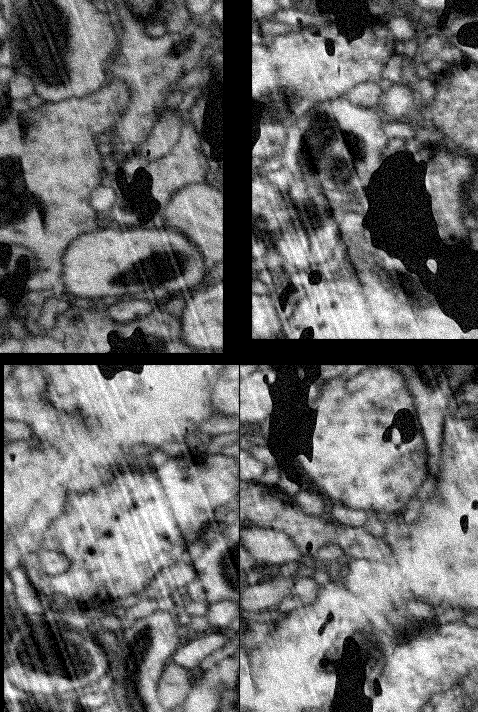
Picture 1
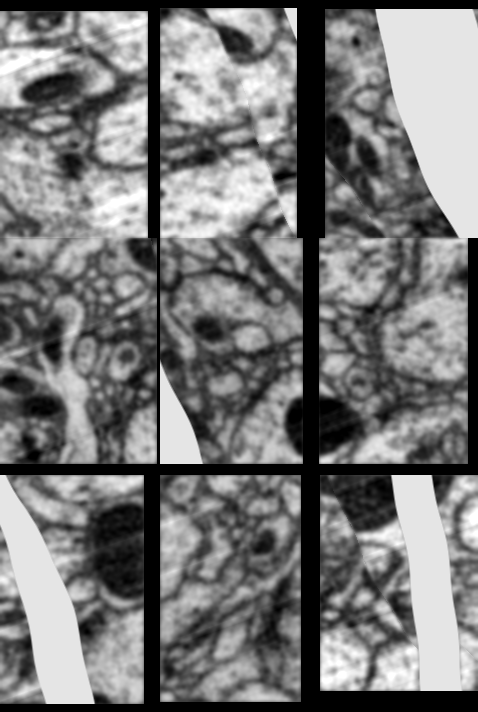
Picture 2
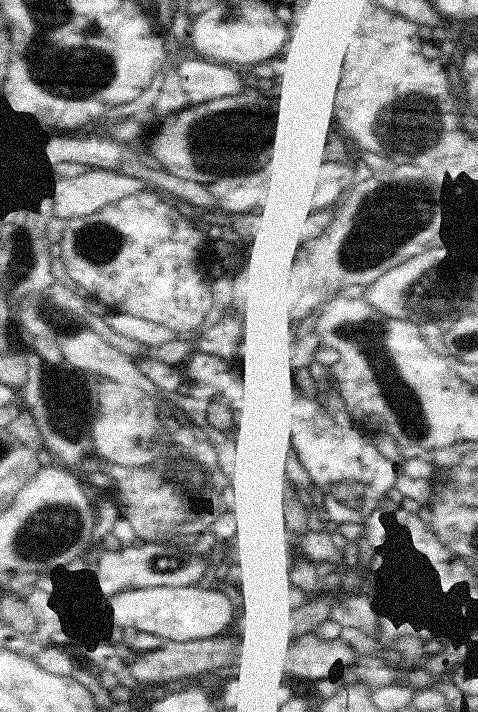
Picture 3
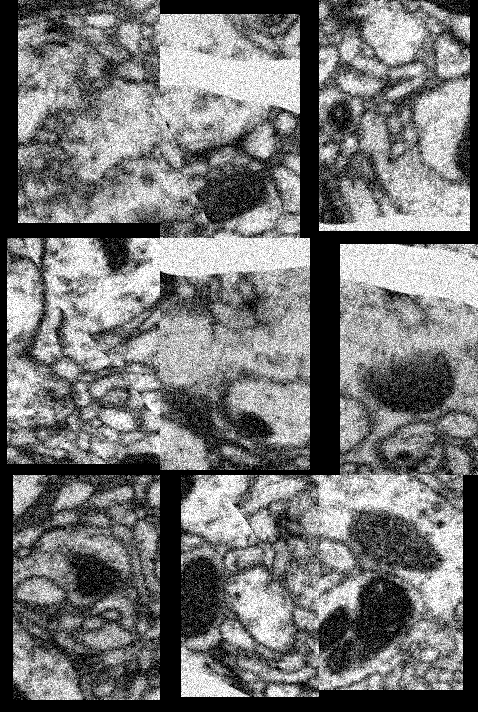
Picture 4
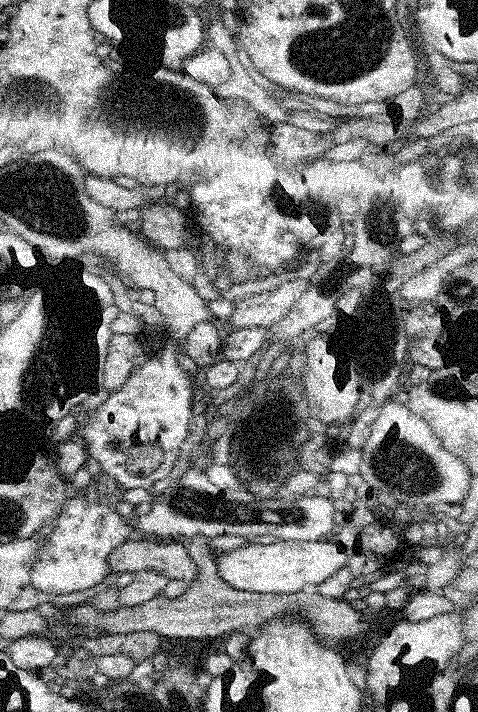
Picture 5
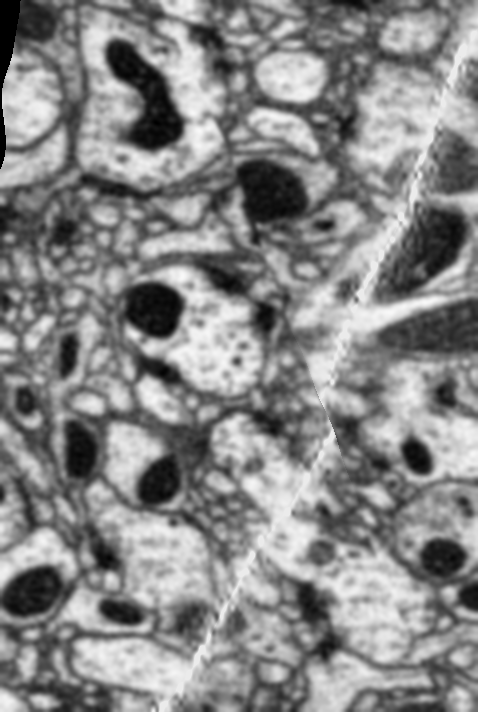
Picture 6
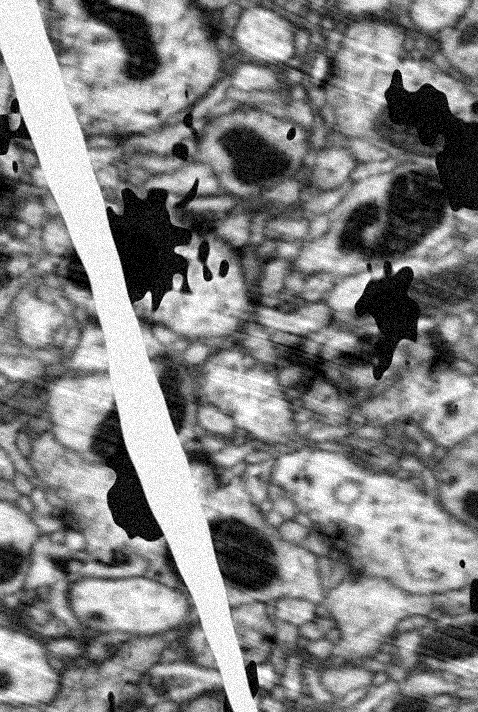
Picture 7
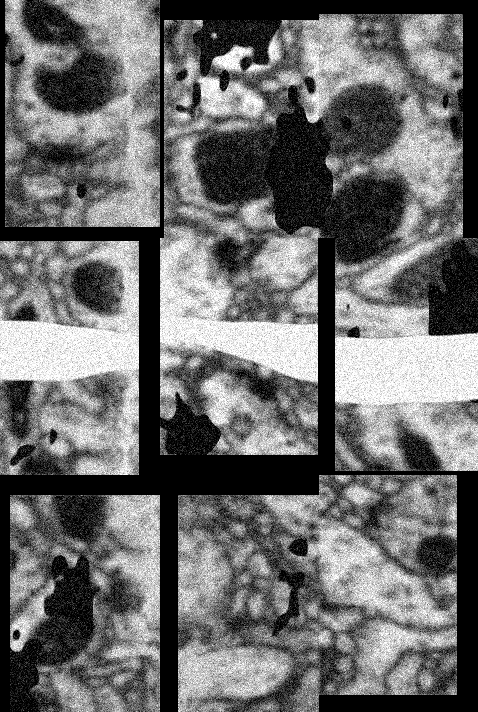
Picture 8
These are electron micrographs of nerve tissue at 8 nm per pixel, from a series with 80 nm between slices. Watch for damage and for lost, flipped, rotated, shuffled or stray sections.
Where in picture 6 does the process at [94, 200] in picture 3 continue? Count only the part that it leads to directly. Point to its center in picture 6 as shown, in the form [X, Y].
[213, 239]

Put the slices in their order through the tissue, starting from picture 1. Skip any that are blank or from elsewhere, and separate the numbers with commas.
1, 2, 4, 7, 6, 8, 3, 5

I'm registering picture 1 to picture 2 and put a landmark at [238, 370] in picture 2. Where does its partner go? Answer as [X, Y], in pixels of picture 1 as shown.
[258, 585]

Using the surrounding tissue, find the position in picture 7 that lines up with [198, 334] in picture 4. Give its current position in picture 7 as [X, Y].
[12, 540]

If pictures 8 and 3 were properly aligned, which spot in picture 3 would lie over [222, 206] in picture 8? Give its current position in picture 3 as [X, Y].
[205, 179]

